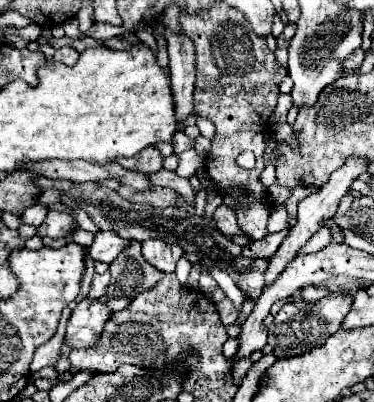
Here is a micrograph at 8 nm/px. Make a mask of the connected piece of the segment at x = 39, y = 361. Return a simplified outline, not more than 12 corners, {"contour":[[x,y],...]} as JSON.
{"contour":[[62,311],[56,334],[35,351],[31,373],[60,358],[71,312]]}

